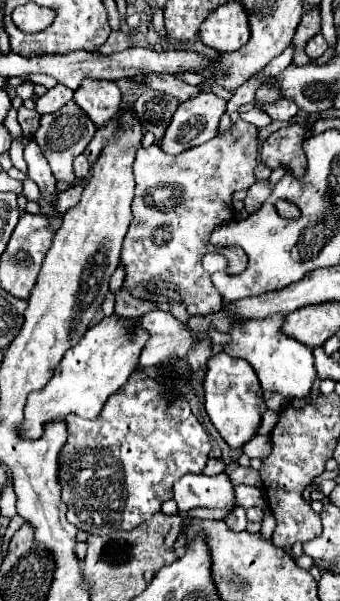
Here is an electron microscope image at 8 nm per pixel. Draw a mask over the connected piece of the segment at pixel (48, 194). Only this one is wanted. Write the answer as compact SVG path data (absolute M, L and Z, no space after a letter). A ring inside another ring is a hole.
M29 141L27 147L25 147L25 161L29 165L29 179L33 179L39 189L41 189L41 195L43 199L39 201L41 207L43 207L43 215L57 215L57 211L53 209L53 201L55 201L55 195L57 195L57 189L55 189L55 177L49 169L49 163L45 161L45 155L41 155L41 147L37 145L37 141Z

